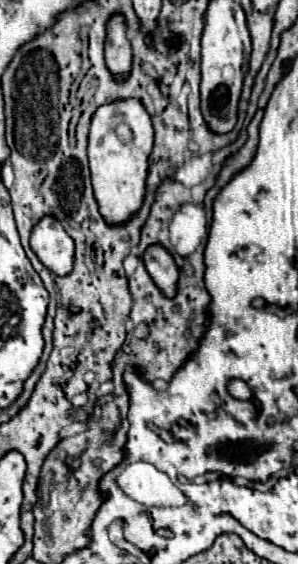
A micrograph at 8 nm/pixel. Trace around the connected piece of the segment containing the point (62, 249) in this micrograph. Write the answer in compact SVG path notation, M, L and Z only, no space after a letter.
M44 215L32 229L30 247L56 275L68 275L74 261L74 241L52 215Z

